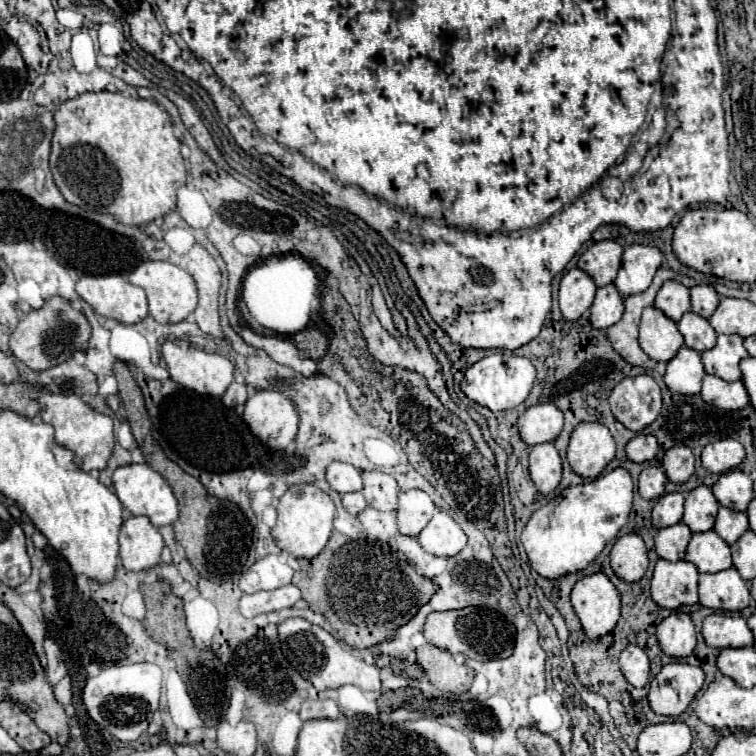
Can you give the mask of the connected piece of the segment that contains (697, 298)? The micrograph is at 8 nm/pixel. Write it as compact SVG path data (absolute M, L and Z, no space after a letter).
M695 285L691 289L691 311L701 315L703 319L709 319L713 311L719 305L719 295L709 285Z

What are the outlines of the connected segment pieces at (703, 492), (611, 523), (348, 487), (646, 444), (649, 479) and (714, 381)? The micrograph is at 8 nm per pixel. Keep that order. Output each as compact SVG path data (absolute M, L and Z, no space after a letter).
M699 485L685 497L683 523L691 529L691 533L709 531L713 529L717 509L719 509L719 503L715 501L711 489Z
M617 467L589 483L563 489L555 499L537 509L527 521L521 543L531 567L545 579L559 579L587 569L625 525L633 501L633 481L627 469Z
M331 463L327 467L325 479L333 491L339 495L351 493L351 491L361 491L363 489L363 479L359 477L359 469L349 465L349 463Z
M639 433L637 437L633 437L627 447L625 447L627 459L631 459L633 463L643 463L643 461L651 461L657 453L657 439L653 435L645 435Z
M647 467L639 475L639 495L643 499L661 497L665 491L665 483L667 483L667 477L661 467Z
M715 375L703 377L701 397L709 405L715 405L717 409L723 409L723 411L739 411L749 405L749 395L741 381L727 383Z

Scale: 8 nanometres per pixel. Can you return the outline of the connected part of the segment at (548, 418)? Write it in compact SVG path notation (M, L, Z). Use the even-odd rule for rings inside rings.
M553 405L529 407L517 421L519 435L527 445L553 443L563 429L563 413Z

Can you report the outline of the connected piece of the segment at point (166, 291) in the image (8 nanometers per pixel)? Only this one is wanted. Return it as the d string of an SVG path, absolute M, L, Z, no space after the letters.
M145 261L129 275L129 281L147 293L149 315L161 325L185 321L197 307L197 289L193 277L169 261Z

